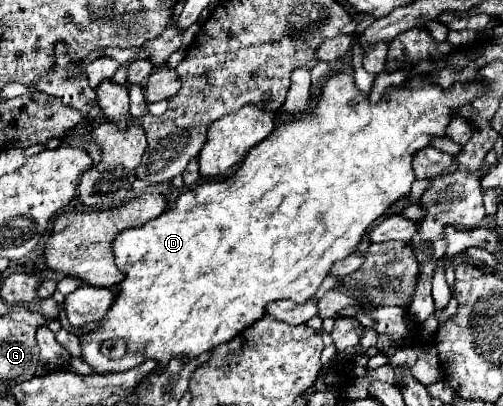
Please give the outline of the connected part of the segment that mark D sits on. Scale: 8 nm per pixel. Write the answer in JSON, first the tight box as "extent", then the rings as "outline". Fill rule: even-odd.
{"extent":[77,67,485,375],"outline":[[[343,67],[337,75],[331,75],[327,79],[323,91],[321,91],[317,107],[311,113],[307,113],[303,119],[281,125],[263,143],[255,145],[233,177],[223,179],[223,181],[207,181],[207,183],[197,185],[195,189],[189,189],[189,191],[181,193],[179,199],[175,201],[175,207],[167,209],[165,213],[147,221],[141,227],[131,227],[131,229],[121,231],[113,239],[111,249],[115,251],[115,263],[121,269],[121,273],[125,275],[125,279],[117,285],[115,299],[113,299],[109,311],[105,313],[105,317],[99,321],[99,325],[93,331],[87,331],[87,333],[77,331],[79,341],[81,341],[81,361],[87,363],[95,373],[103,375],[103,373],[127,371],[127,369],[133,369],[133,367],[141,365],[145,359],[153,359],[157,363],[153,373],[161,373],[161,371],[165,371],[165,367],[169,365],[169,361],[173,357],[183,357],[183,365],[185,365],[185,363],[197,359],[199,355],[203,355],[205,351],[211,351],[219,343],[231,341],[235,335],[239,335],[243,329],[247,329],[259,317],[263,317],[267,305],[275,299],[289,299],[289,301],[295,301],[295,303],[303,303],[303,301],[311,299],[315,295],[315,291],[319,289],[319,285],[323,283],[323,279],[329,275],[333,263],[351,255],[353,251],[357,251],[361,239],[365,237],[367,227],[377,217],[381,217],[391,207],[391,203],[395,203],[399,197],[403,197],[411,191],[411,183],[415,181],[415,175],[413,175],[413,169],[411,169],[413,153],[427,147],[433,137],[443,137],[453,109],[473,101],[483,91],[485,89],[483,89],[481,83],[455,83],[449,89],[441,89],[439,85],[433,85],[431,81],[427,81],[423,77],[417,77],[417,79],[413,79],[413,81],[401,85],[401,87],[389,87],[383,93],[383,97],[377,105],[369,105],[367,95],[359,93],[359,89],[353,83],[351,67]],[[119,339],[125,341],[125,355],[119,357],[119,359],[111,359],[105,353],[103,343],[119,341]]]}

